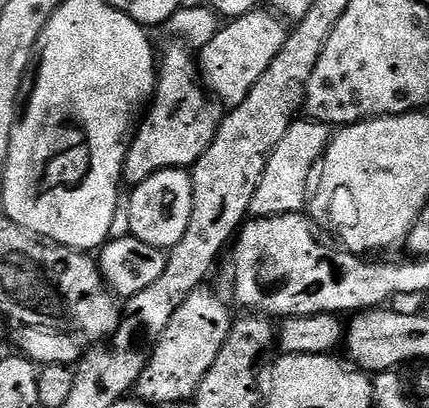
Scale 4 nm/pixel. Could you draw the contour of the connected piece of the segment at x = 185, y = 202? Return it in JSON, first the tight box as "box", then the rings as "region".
{"box":[129,169,193,251],"region":[[[168,169],[151,175],[143,183],[132,186],[129,203],[129,232],[151,247],[166,251],[175,247],[191,223],[191,203],[193,202],[193,178],[184,169]]]}

